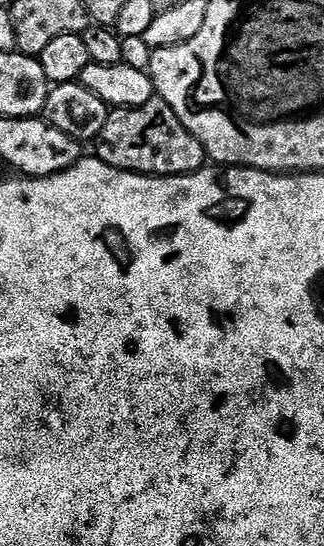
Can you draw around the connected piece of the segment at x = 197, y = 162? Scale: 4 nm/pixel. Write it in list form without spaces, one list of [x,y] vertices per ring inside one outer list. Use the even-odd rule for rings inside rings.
[[[159,97],[146,101],[146,105],[109,110],[108,120],[95,147],[95,158],[114,169],[132,171],[135,175],[189,175],[199,171],[206,163],[202,145],[186,129],[186,125],[178,121],[174,109],[170,109],[170,105],[166,105],[166,101]]]

